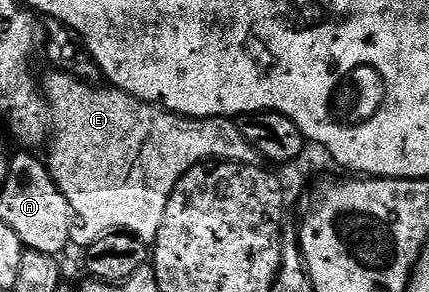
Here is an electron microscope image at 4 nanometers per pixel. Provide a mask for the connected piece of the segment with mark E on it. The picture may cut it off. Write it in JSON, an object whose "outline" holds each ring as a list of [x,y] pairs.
{"outline":[[[51,69],[48,72],[41,79],[41,90],[49,108],[51,147],[51,152],[45,155],[45,162],[57,189],[61,189],[65,201],[69,201],[71,214],[77,220],[78,226],[73,231],[74,246],[87,249],[112,232],[126,233],[147,245],[154,244],[157,229],[161,229],[161,221],[165,217],[165,205],[169,205],[169,197],[185,173],[208,161],[264,166],[263,155],[245,141],[239,132],[238,122],[230,118],[188,119],[185,115],[175,115],[153,103],[141,101],[118,87],[84,83],[64,71]]]}

